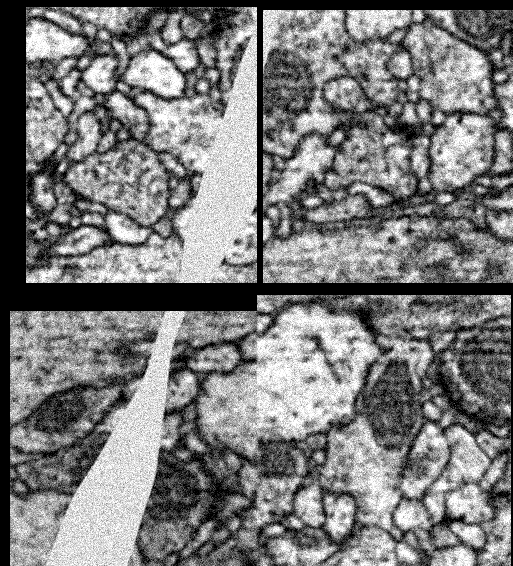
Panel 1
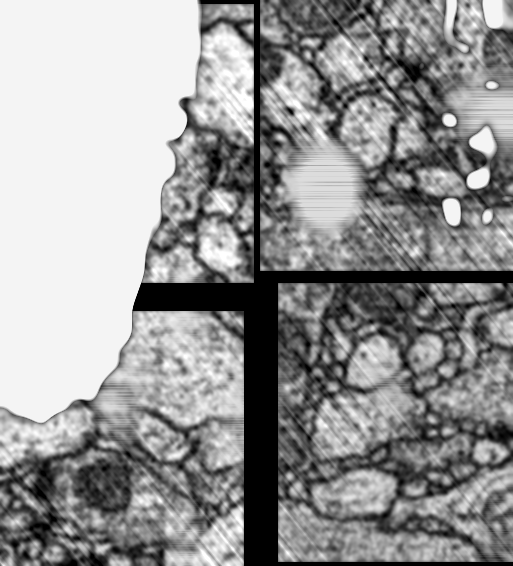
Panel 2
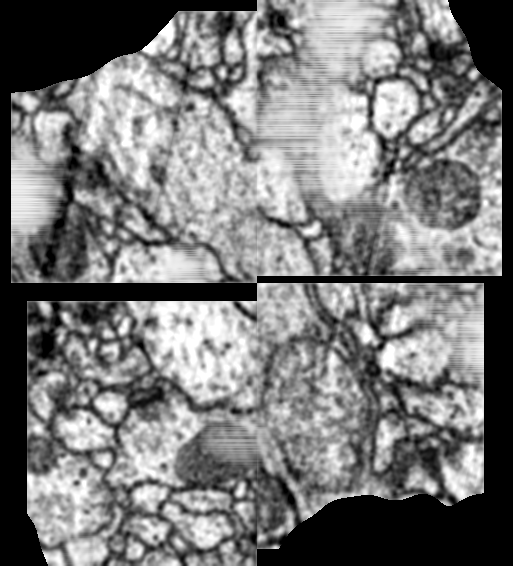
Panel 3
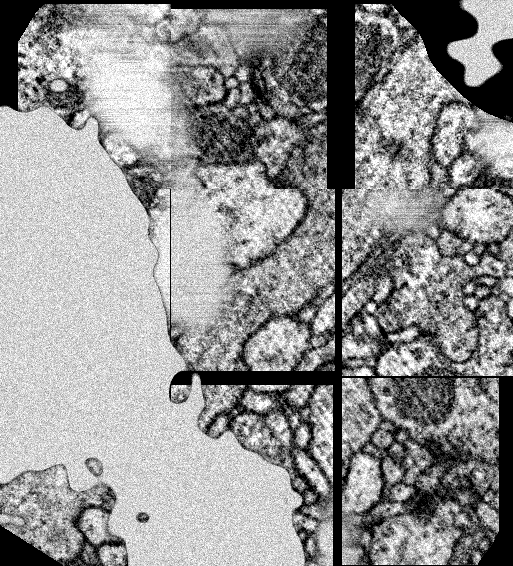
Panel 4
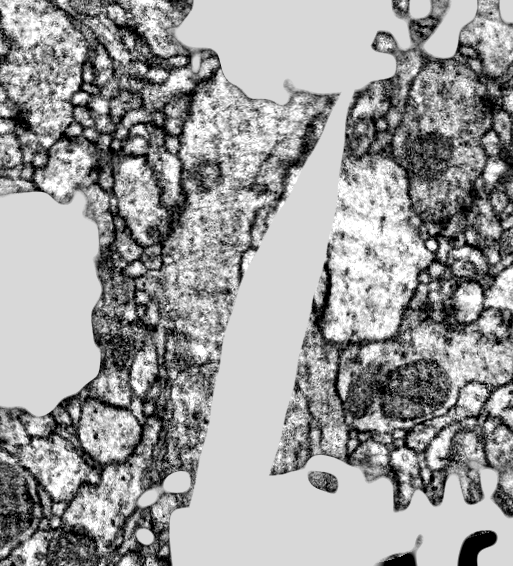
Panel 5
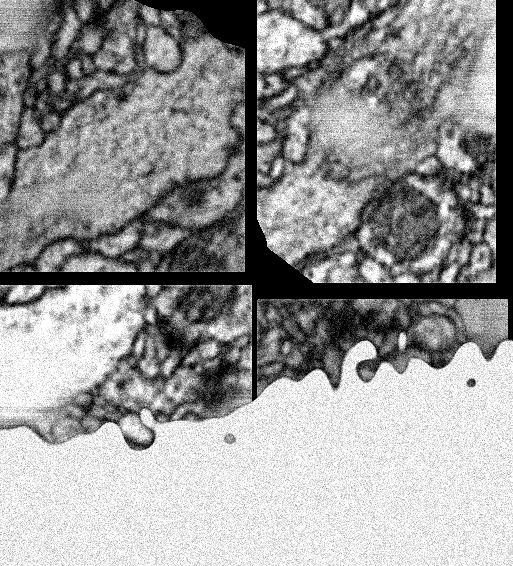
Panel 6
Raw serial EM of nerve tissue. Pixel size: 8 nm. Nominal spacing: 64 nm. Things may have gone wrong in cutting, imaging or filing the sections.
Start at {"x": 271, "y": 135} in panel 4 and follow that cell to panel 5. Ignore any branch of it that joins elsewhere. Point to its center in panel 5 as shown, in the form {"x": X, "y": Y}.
{"x": 383, "y": 385}

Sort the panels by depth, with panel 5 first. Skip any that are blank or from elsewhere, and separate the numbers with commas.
5, 2, 3, 6, 1, 4

